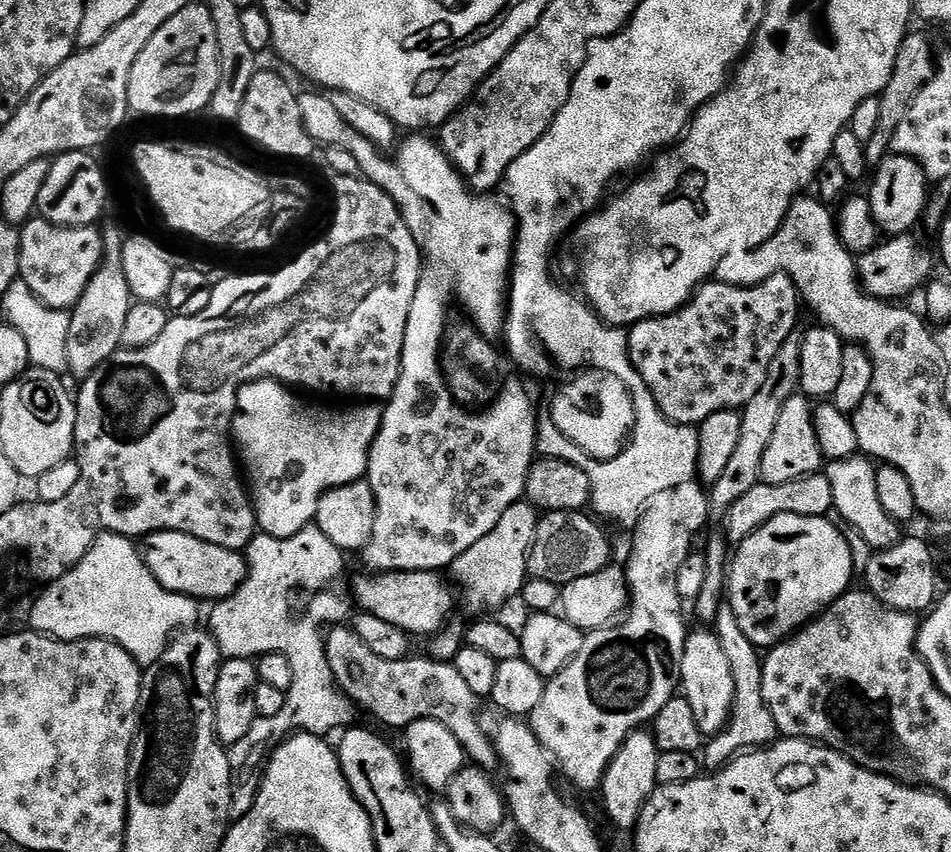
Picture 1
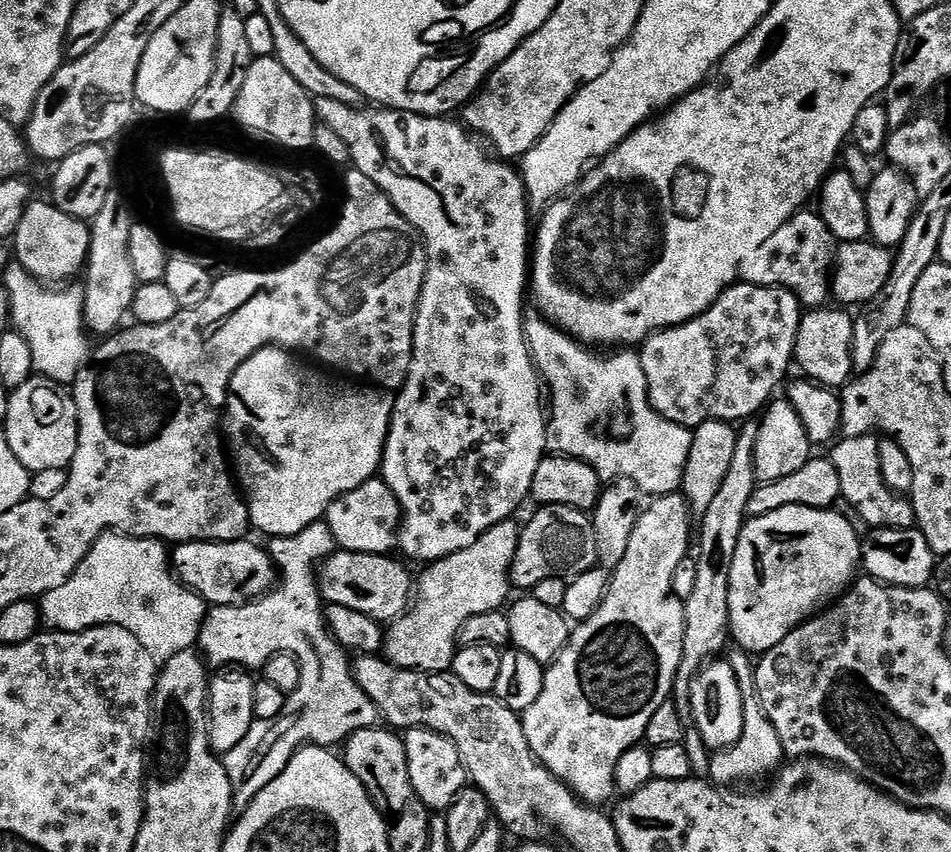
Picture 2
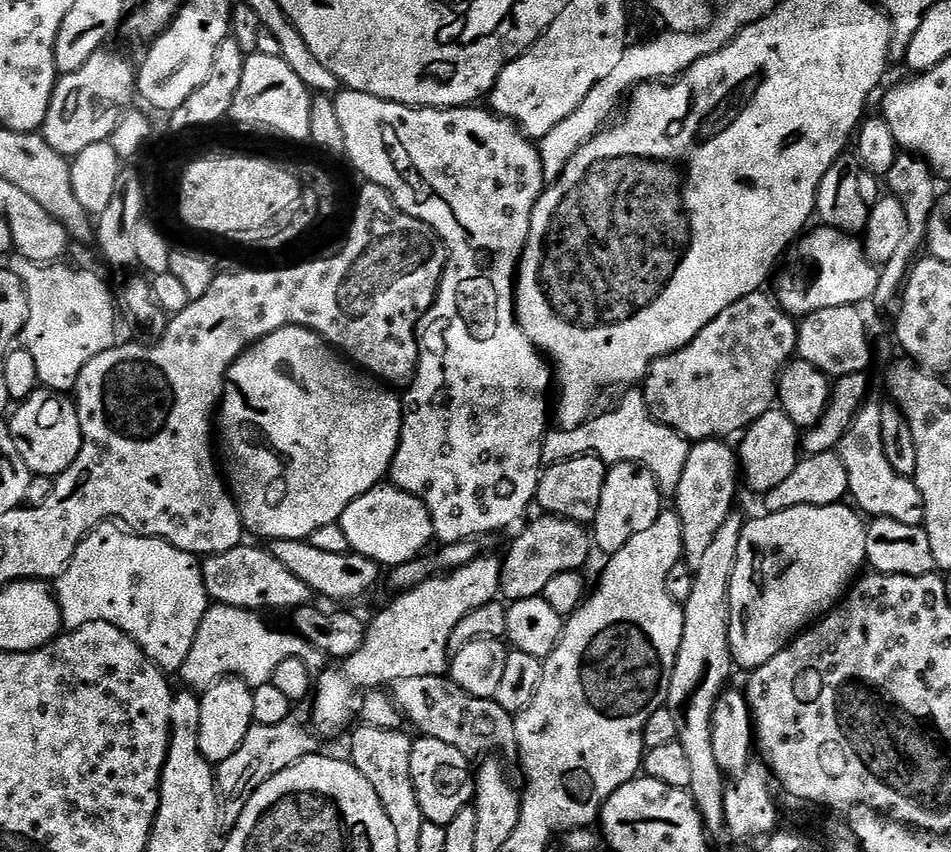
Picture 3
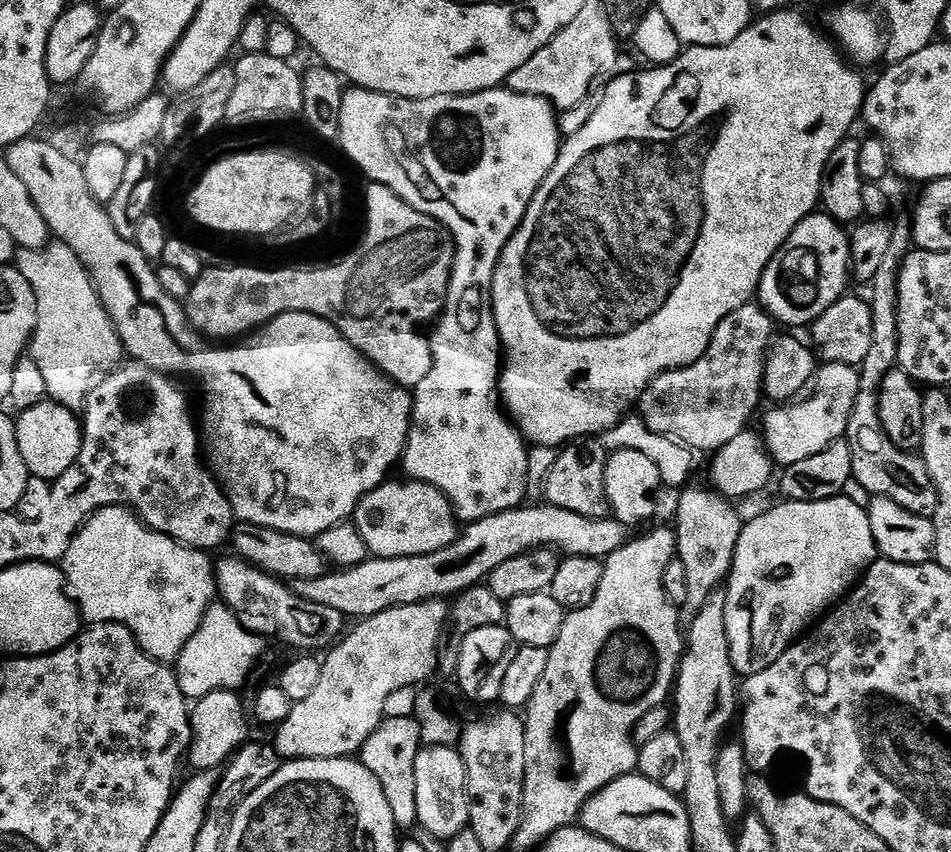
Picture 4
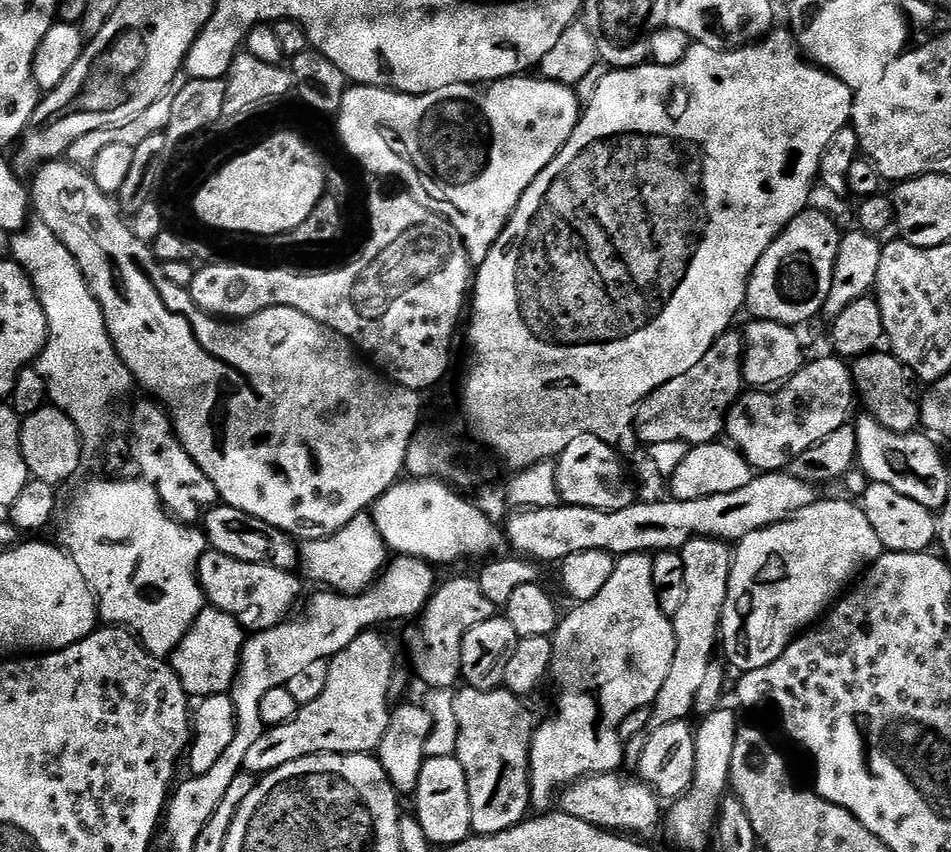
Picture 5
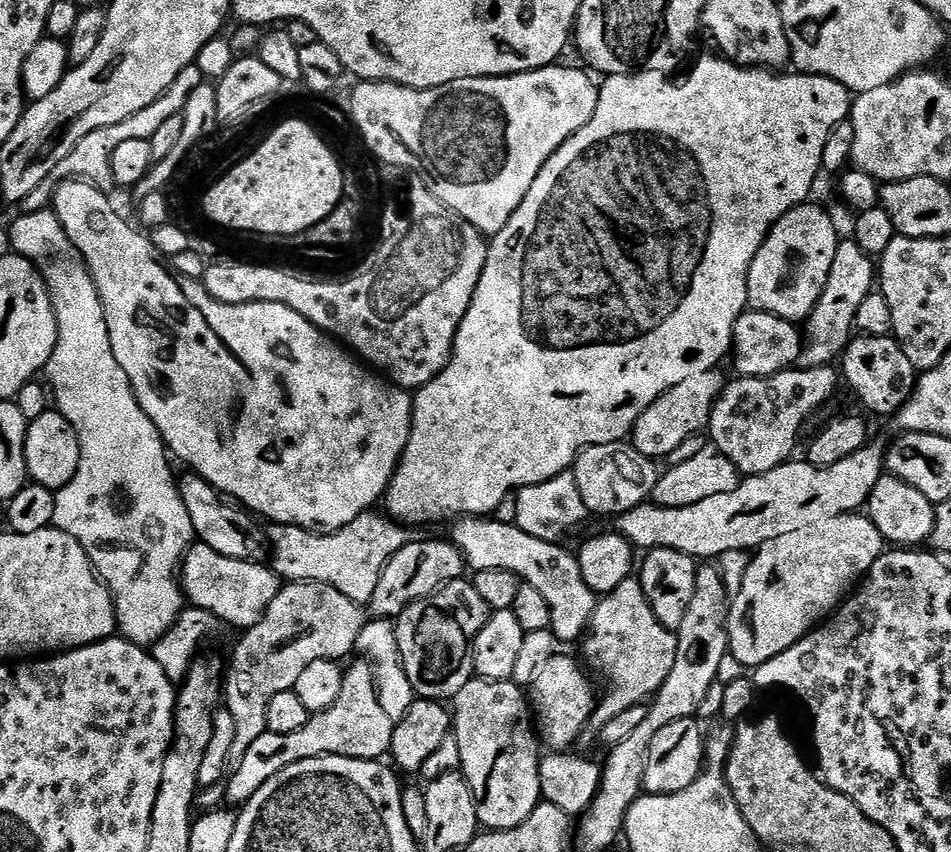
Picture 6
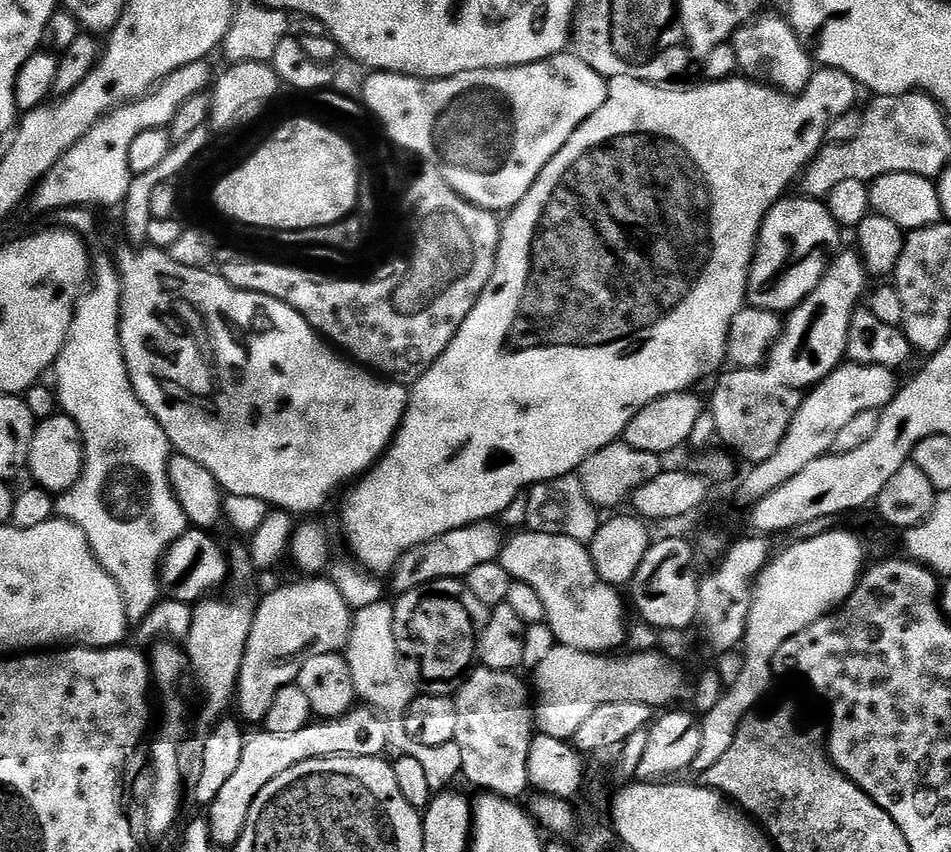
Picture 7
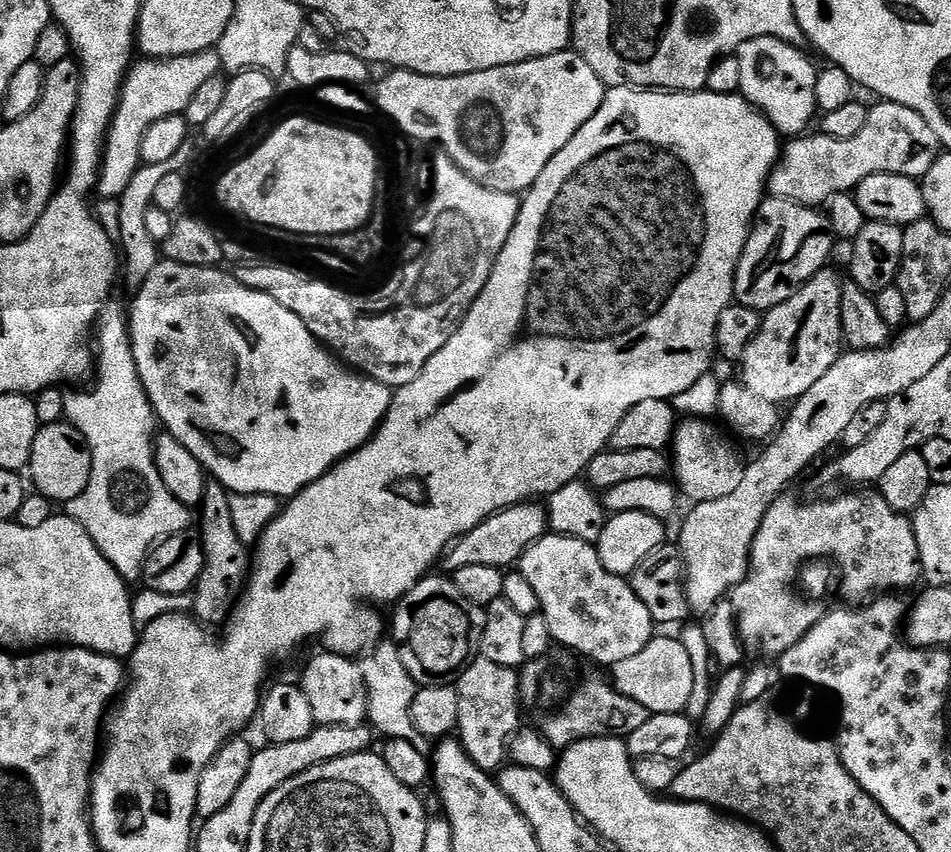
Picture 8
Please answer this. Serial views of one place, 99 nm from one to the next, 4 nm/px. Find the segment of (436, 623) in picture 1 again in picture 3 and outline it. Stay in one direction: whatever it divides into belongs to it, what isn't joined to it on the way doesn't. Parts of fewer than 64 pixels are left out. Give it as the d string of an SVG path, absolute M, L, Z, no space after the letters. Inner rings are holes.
M273 540L270 550L286 570L294 574L317 597L325 596L328 600L360 600L380 580L381 565L375 564L370 558L359 556L354 551L331 552L318 550L308 540Z

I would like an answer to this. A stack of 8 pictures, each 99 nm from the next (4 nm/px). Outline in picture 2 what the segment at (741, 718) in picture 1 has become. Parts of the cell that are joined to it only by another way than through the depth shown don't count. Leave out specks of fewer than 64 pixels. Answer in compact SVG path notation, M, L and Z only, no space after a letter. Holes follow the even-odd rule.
M736 650L736 653L730 656L730 663L738 678L738 686L742 690L744 714L742 738L738 738L734 746L723 748L709 759L708 776L720 786L736 784L739 780L756 780L759 776L771 777L779 773L786 760L782 750L782 738L778 738L778 730L774 730L774 722L770 722L766 710L760 705L760 695L756 692L756 669L753 657L743 650Z

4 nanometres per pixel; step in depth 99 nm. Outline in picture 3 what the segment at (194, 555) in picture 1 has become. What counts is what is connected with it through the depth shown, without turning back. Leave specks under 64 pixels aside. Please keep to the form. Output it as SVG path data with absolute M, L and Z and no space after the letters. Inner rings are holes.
M241 546L226 550L217 556L207 557L202 564L204 585L208 591L209 601L225 604L235 608L264 610L260 608L292 608L299 610L313 603L314 594L306 582L294 578L278 558L267 547L247 548Z

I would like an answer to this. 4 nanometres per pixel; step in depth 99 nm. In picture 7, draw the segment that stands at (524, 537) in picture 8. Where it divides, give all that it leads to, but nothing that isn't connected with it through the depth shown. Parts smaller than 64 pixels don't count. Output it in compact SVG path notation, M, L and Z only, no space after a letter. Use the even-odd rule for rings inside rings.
M492 520L450 530L450 534L427 540L422 546L414 546L414 550L407 552L390 573L392 588L396 594L403 594L435 580L463 580L470 574L470 570L482 566L485 562L499 561L505 539L506 532Z

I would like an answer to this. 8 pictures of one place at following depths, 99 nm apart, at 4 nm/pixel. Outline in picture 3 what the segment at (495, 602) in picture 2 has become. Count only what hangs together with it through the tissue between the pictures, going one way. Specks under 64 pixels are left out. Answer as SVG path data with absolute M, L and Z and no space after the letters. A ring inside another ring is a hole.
M481 554L466 566L456 568L447 574L432 574L409 592L399 593L376 617L367 625L364 641L354 654L343 657L341 668L325 667L319 673L314 684L312 704L312 720L310 724L321 737L340 736L349 731L348 723L352 715L358 712L358 697L369 690L380 690L406 678L426 678L427 676L443 676L450 668L448 643L450 634L466 614L470 614L478 606L493 603L500 596L501 557Z

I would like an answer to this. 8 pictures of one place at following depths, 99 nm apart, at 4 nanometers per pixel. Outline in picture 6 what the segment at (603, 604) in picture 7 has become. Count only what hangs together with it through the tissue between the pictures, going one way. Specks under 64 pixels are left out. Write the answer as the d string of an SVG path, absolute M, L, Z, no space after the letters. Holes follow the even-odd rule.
M460 518L450 533L450 539L464 557L464 563L473 573L487 568L510 570L523 583L534 586L542 598L546 598L546 606L550 606L550 622L552 635L557 641L579 641L587 633L594 610L598 603L597 593L586 586L586 578L582 578L579 559L563 548L560 542L552 543L542 538L531 537L524 533L515 523L503 524L496 518Z

